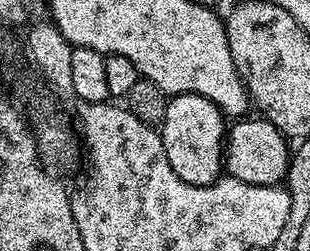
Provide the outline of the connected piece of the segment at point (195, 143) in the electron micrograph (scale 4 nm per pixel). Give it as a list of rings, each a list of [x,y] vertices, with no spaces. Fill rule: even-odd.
[[[198,94],[171,97],[166,106],[164,121],[159,124],[158,131],[162,138],[162,146],[166,146],[166,158],[170,158],[170,166],[174,166],[174,174],[178,174],[182,182],[206,186],[221,179],[226,117],[218,106],[214,106],[214,102]]]

